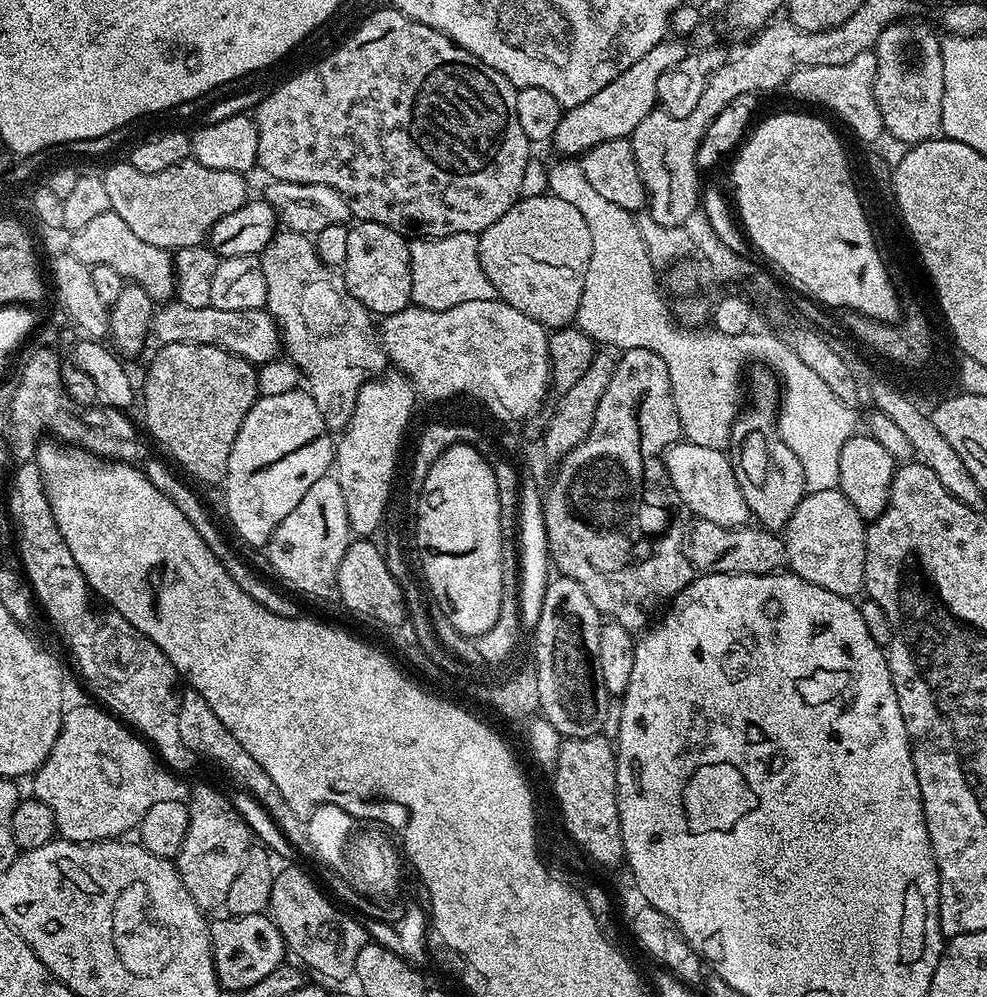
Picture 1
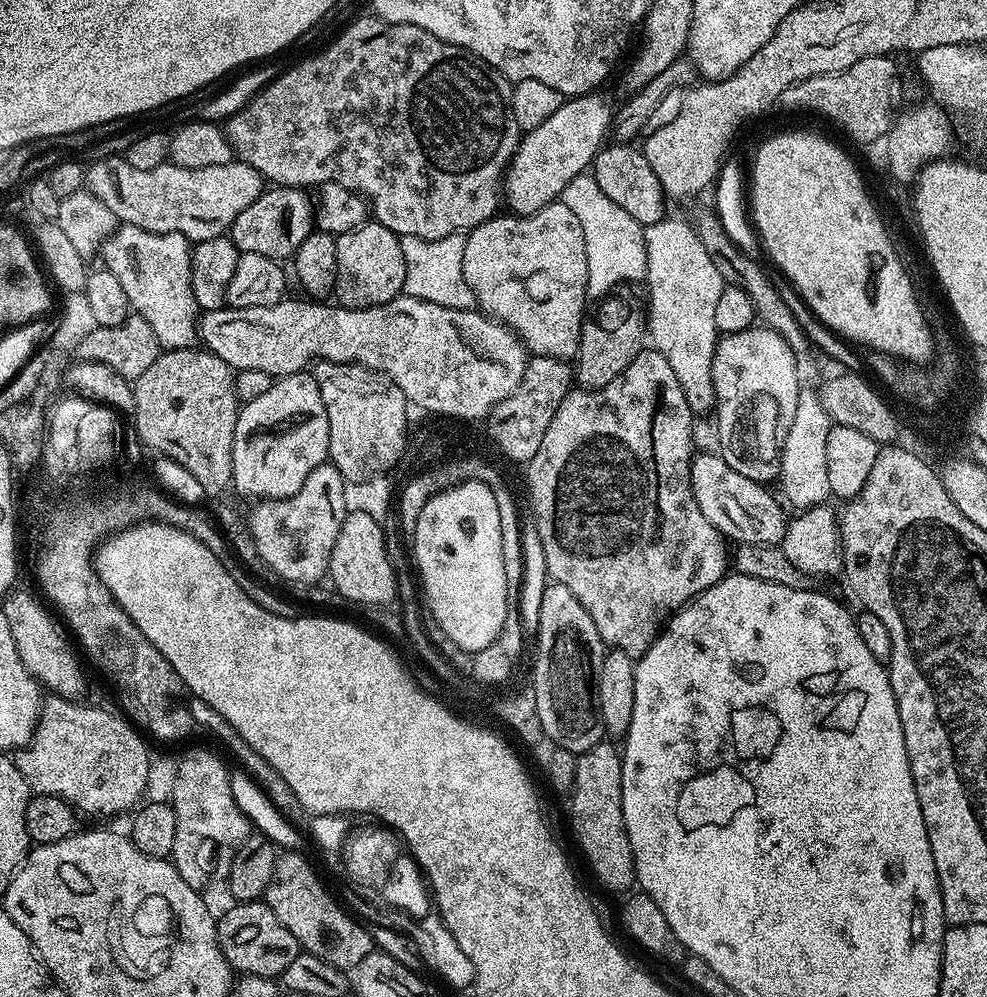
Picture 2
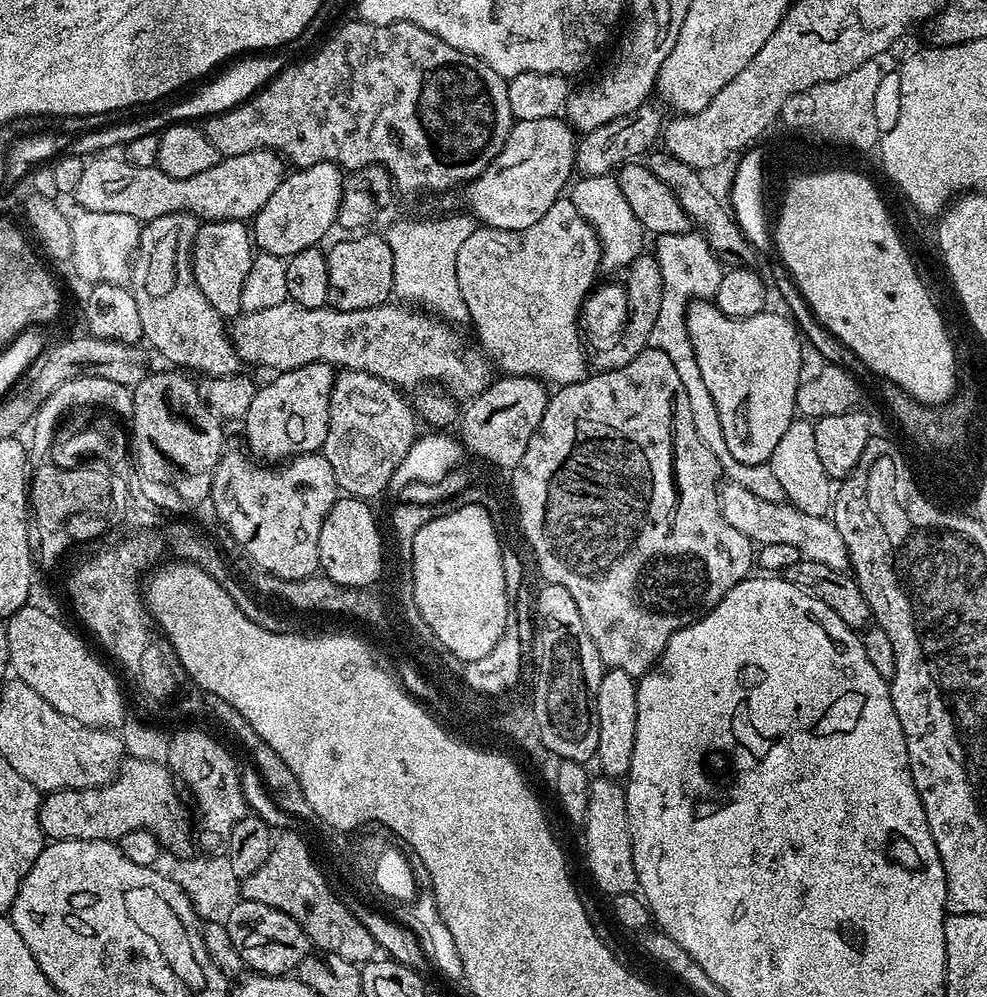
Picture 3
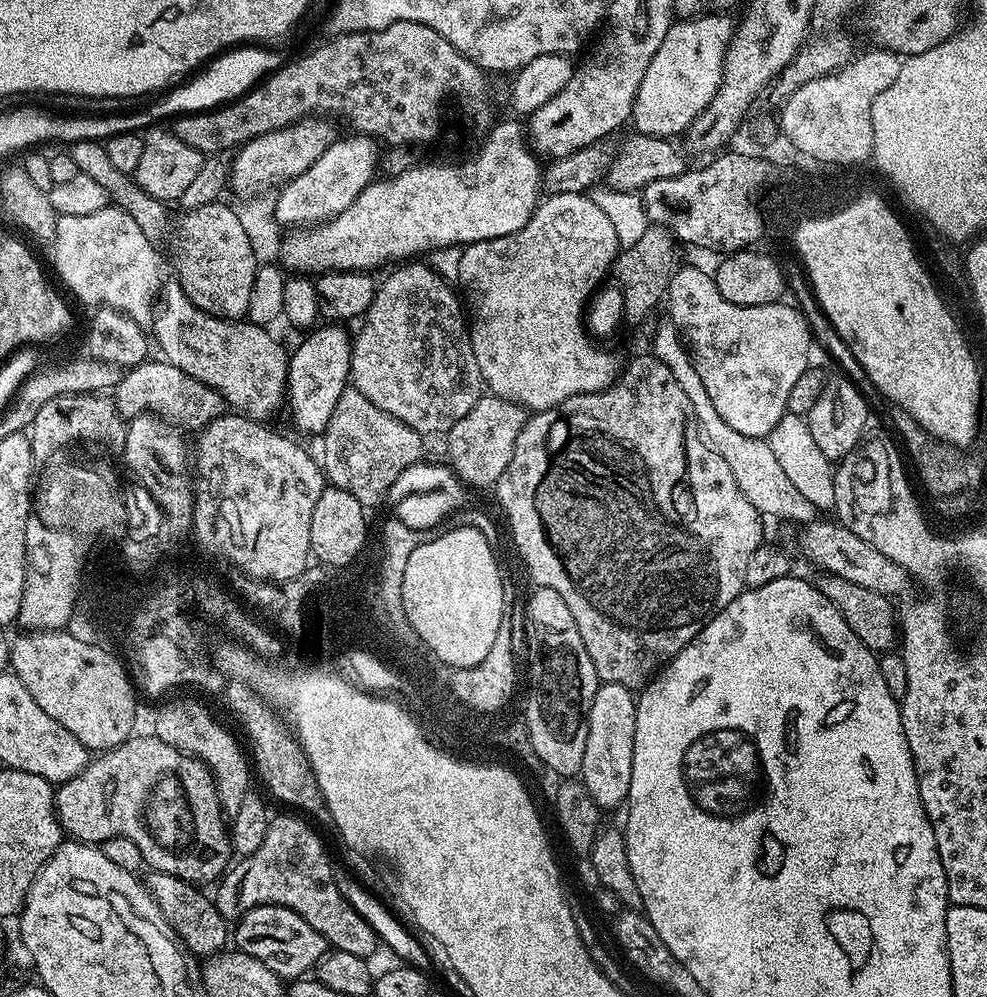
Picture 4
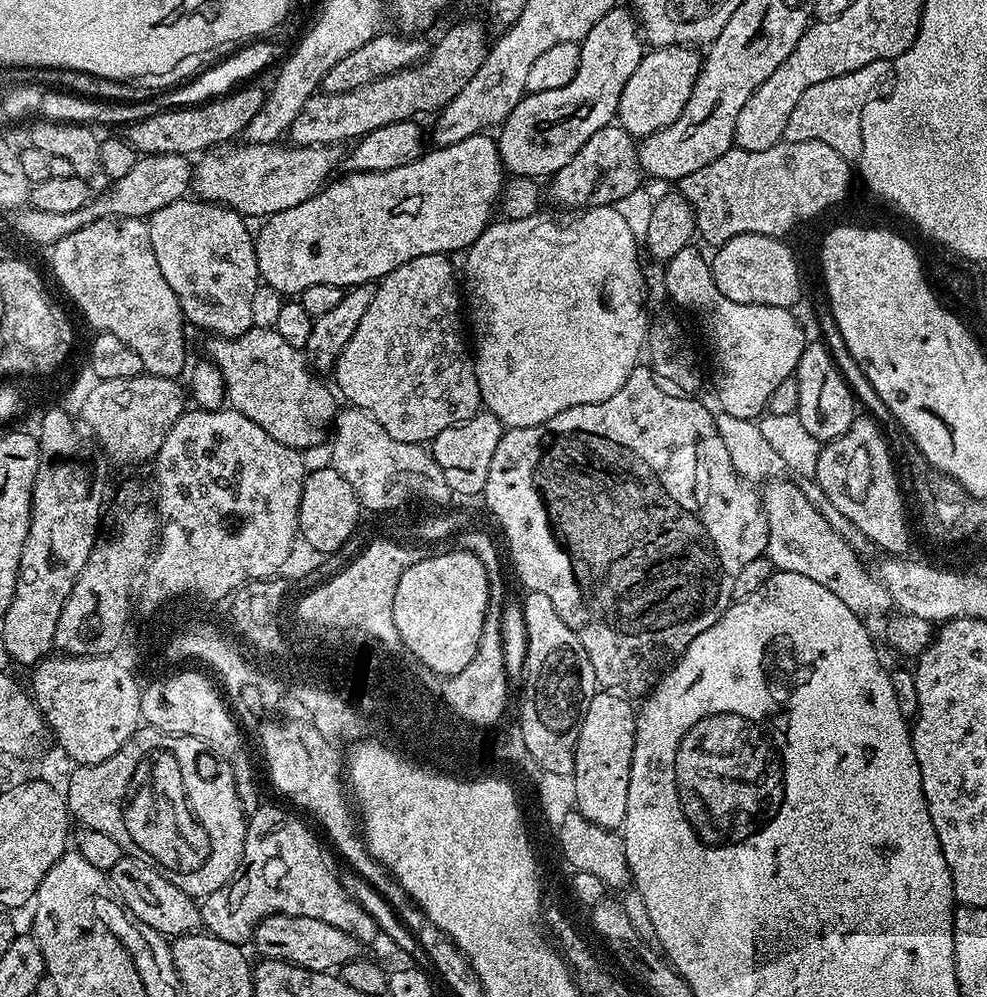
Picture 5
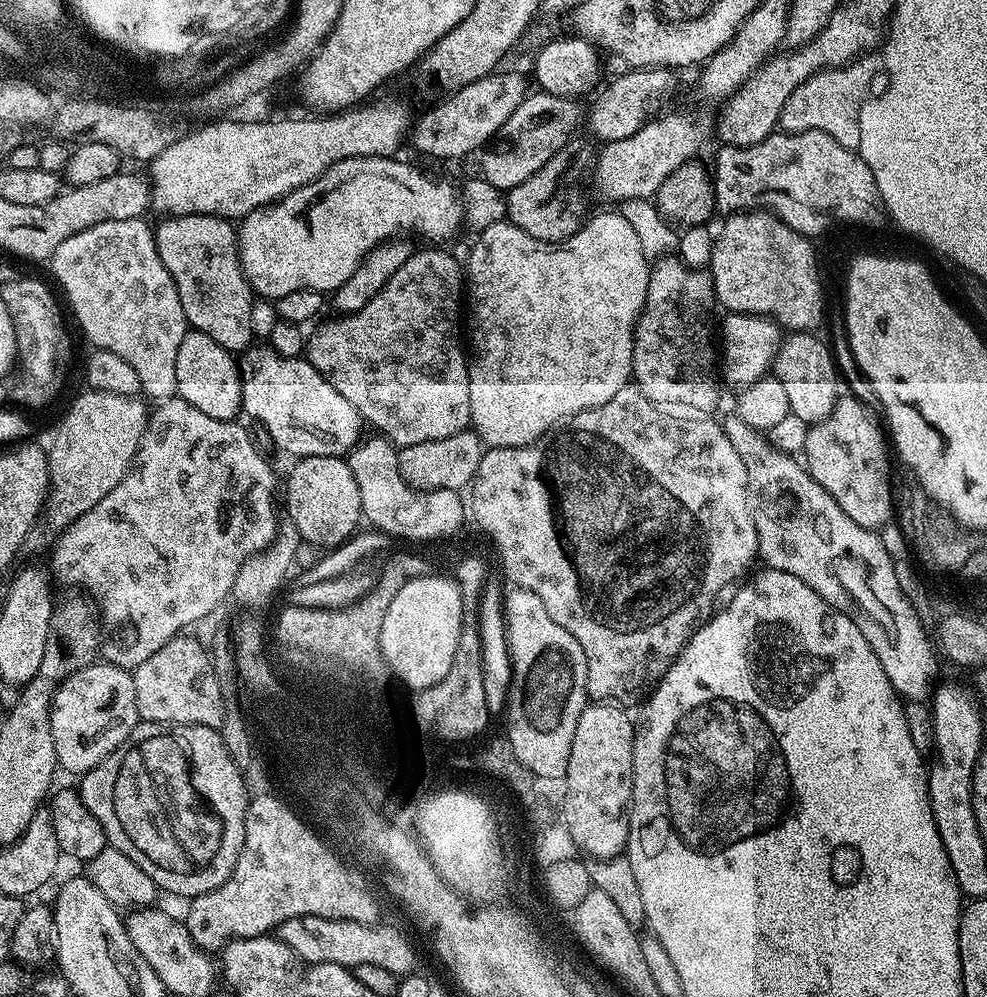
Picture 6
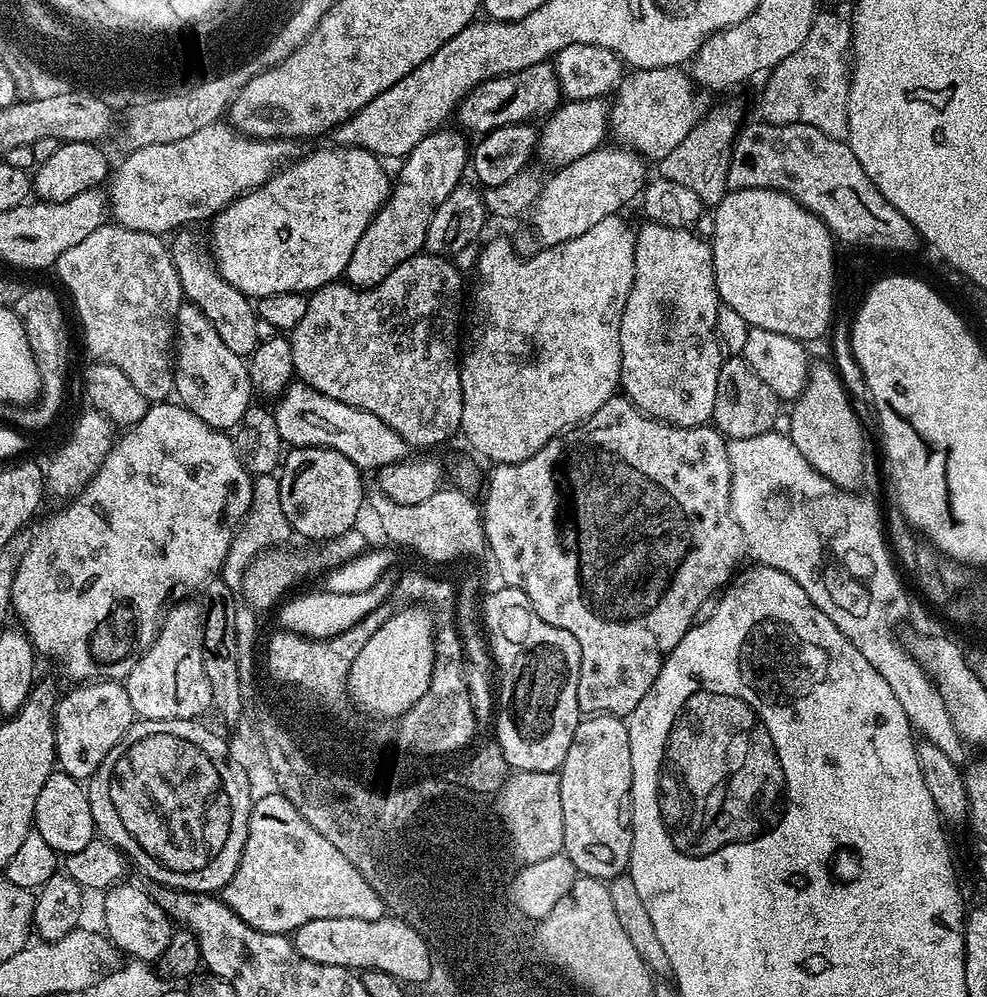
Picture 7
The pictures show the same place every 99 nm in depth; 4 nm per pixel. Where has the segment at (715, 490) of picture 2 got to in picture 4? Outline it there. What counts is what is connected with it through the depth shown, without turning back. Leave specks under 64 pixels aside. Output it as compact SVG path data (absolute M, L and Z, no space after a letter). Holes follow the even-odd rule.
M818 518L807 523L803 530L802 546L805 552L823 567L821 569L825 573L855 582L858 586L874 590L875 593L881 593L889 598L902 593L909 584L911 586L912 578L904 568L898 566L896 562L891 562L890 558L880 554L868 542L863 542L862 538L858 538L853 531L839 521L830 522Z

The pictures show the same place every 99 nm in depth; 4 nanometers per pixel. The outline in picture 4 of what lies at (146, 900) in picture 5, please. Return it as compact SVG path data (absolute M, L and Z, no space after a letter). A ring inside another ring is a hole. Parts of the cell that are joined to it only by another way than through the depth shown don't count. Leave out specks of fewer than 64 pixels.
M149 871L148 877L143 877L142 884L149 897L160 907L160 912L172 923L171 931L182 941L183 947L193 957L207 958L217 955L229 947L230 924L215 906L213 897L207 891L201 890L195 884L187 884L177 876L165 872Z

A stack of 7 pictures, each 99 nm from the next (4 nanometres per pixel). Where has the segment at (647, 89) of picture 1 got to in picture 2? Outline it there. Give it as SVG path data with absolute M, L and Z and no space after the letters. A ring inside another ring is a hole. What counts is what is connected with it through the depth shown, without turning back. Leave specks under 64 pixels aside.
M600 94L565 99L564 104L542 122L542 126L521 135L502 185L503 199L515 215L529 216L547 204L557 203L562 190L566 190L574 178L591 169L592 161L605 147L614 123L614 108L612 110L602 97L596 95Z

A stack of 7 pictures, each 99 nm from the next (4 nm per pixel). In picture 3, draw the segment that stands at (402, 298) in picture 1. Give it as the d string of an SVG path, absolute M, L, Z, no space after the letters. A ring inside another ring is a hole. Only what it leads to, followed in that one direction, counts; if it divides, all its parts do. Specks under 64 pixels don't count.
M356 234L351 238L353 240L340 240L332 249L327 249L326 255L328 257L328 304L338 310L366 310L373 308L379 304L389 303L392 296L392 283L394 282L394 254L390 254L390 246L384 241L383 235L376 234L376 236L362 236L366 234Z

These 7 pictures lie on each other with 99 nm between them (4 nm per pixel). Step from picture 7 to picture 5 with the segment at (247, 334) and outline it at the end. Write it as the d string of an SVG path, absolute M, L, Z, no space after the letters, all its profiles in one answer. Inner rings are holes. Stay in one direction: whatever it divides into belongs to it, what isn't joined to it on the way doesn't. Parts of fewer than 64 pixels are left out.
M185 198L170 202L170 206L162 206L162 210L154 210L154 214L147 217L146 223L150 232L150 246L154 246L154 258L158 258L158 270L162 270L162 278L166 278L167 284L170 285L170 290L174 290L174 294L178 297L178 306L182 306L185 321L191 327L193 324L196 328L205 328L206 331L212 332L208 334L225 340L232 340L236 336L241 336L250 331L254 327L252 322L254 290L262 281L258 270L254 232L253 229L248 229L249 221L241 216L240 213L235 212L233 208L226 208L223 204L209 204L196 198Z

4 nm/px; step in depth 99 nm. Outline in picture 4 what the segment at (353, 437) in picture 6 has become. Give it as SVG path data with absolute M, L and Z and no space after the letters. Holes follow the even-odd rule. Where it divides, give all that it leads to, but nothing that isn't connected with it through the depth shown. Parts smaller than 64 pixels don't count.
M169 278L163 281L158 293L150 332L163 359L178 366L178 370L186 370L190 378L198 378L198 382L216 389L229 409L268 422L279 408L285 407L290 352L268 333L271 331L267 327L250 324L244 318L223 320L198 310L186 298L180 281Z

